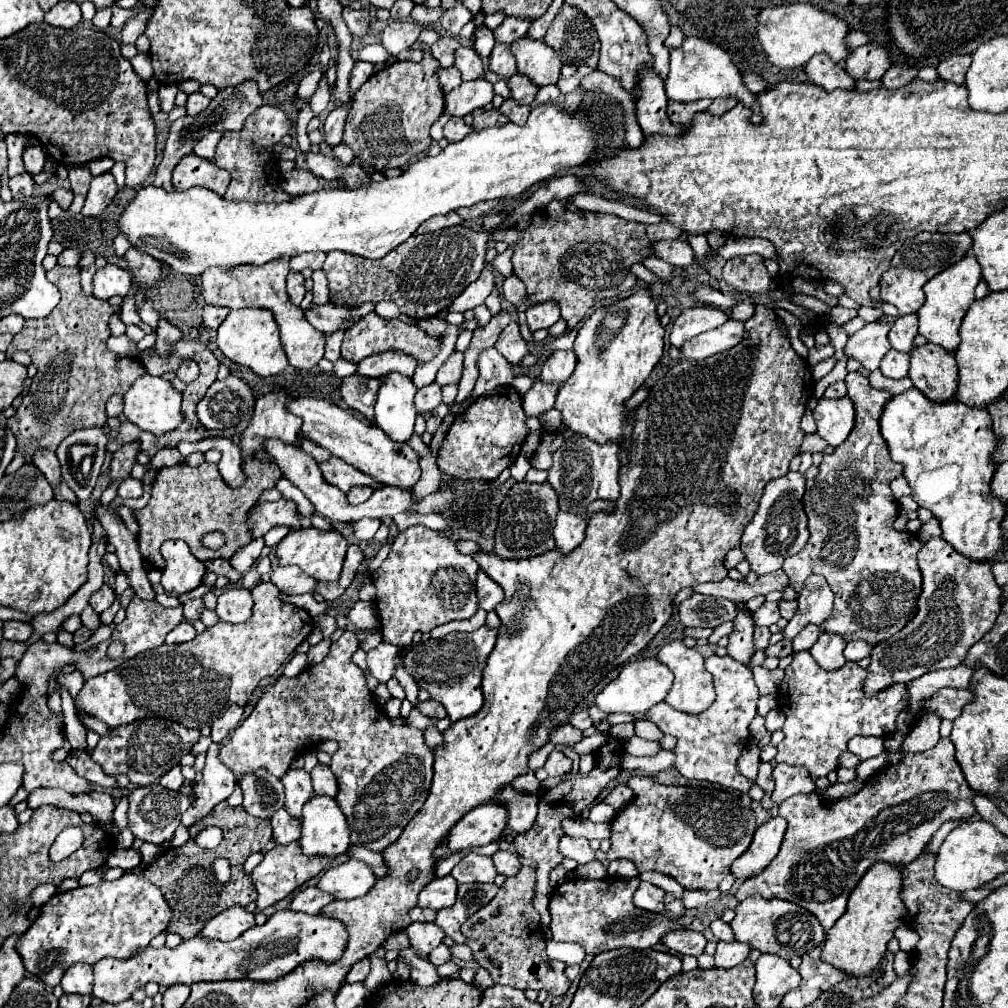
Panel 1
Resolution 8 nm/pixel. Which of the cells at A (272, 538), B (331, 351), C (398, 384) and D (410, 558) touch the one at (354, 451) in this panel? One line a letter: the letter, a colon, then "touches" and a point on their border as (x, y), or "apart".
A: apart
B: apart
C: touches (387, 435)
D: apart

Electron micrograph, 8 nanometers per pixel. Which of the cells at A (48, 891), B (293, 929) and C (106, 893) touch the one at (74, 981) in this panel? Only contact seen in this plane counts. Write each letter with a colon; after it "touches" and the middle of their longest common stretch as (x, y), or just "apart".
A: apart
B: touches (93, 980)
C: touches (71, 966)

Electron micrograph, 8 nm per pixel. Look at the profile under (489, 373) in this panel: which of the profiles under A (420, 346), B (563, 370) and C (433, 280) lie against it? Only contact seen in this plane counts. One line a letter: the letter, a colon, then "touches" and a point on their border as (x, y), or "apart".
A: apart
B: apart
C: apart

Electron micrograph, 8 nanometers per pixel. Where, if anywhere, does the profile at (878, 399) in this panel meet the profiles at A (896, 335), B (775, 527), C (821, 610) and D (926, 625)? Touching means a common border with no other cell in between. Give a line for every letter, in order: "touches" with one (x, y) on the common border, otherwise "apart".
A: apart
B: touches (807, 526)
C: touches (830, 590)
D: touches (916, 601)

